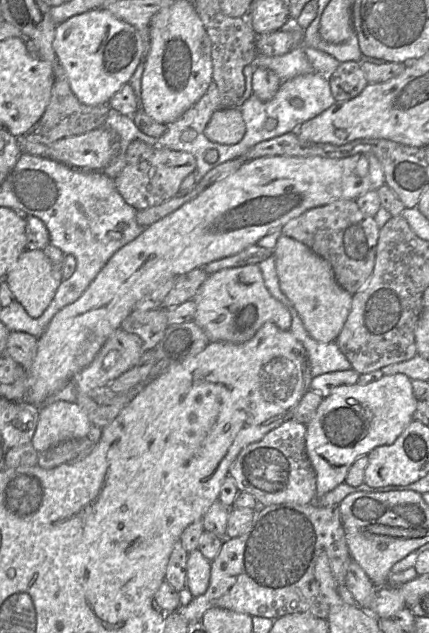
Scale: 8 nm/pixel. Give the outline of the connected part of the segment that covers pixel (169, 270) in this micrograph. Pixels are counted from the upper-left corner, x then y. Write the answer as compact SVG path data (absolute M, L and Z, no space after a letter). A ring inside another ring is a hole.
M369 152L341 159L320 156L265 156L245 161L235 172L209 185L194 199L144 228L138 237L113 254L75 302L54 315L38 338L37 353L27 372L24 401L43 405L50 396L71 383L94 360L107 339L121 327L122 321L134 310L136 303L166 279L176 278L195 268L203 268L214 260L237 254L257 243L272 229L282 227L310 208L339 199L356 200L384 184L382 165Z

